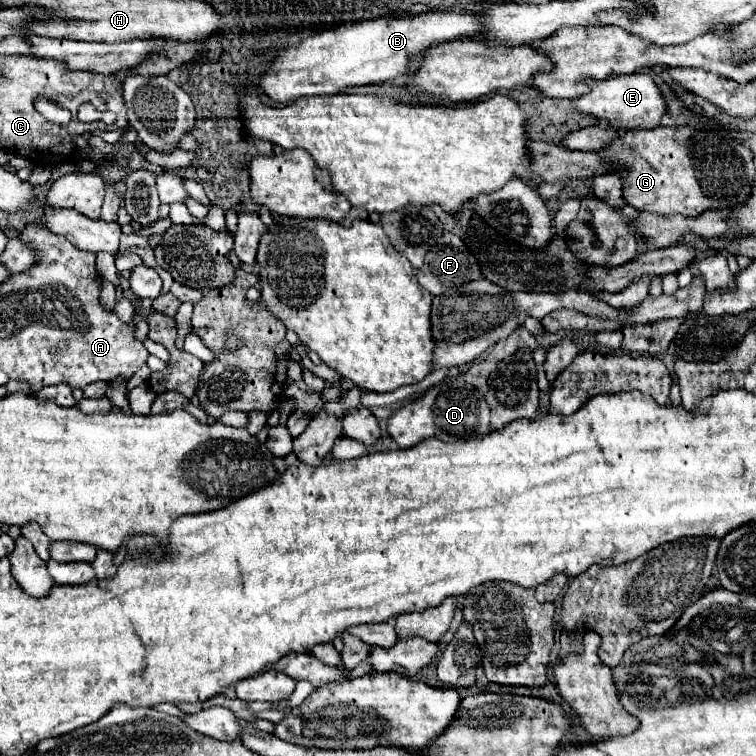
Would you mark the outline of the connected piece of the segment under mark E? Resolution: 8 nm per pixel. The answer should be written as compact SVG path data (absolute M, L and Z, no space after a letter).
M635 73L613 79L587 79L587 85L591 87L591 93L577 97L573 109L597 119L607 119L615 129L655 129L661 125L661 117L667 113L665 97L649 75Z

